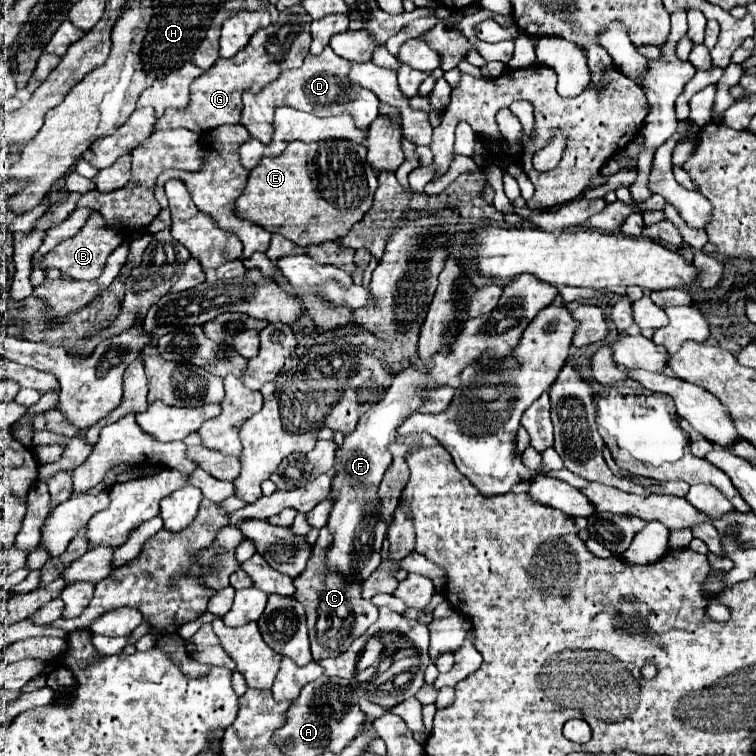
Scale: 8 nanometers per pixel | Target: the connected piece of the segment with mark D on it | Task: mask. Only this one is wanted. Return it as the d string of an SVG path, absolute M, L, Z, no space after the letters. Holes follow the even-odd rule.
M326 46L326 50L322 50L322 54L318 54L318 56L308 54L300 68L292 68L292 70L282 72L276 80L266 84L258 94L250 94L250 92L242 94L244 108L242 108L240 124L246 126L250 136L258 138L260 142L270 142L272 140L274 108L276 106L292 106L296 110L312 112L316 116L338 114L340 110L346 108L348 114L352 114L352 118L356 118L356 126L368 128L372 124L372 120L378 116L380 100L370 90L364 90L360 86L352 86L352 82L348 82L348 66L350 66L350 62L336 56L330 46ZM344 78L346 78L346 88L342 88Z

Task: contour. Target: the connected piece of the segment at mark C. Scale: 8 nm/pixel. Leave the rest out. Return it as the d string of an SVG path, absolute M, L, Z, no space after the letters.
M328 526L320 528L320 536L312 546L312 556L308 560L306 570L294 578L296 600L306 608L306 620L310 630L310 646L314 662L336 658L350 648L350 644L362 636L378 618L378 606L372 600L362 598L362 582L348 580L338 572L330 572L326 568L326 552L332 544L332 532Z

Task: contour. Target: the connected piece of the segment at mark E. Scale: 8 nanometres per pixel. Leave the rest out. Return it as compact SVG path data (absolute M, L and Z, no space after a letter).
M322 140L314 144L290 142L280 156L264 156L258 166L250 170L248 184L236 200L236 214L242 220L256 222L270 234L282 234L298 246L318 244L324 240L338 240L370 210L378 186L374 170L366 162L366 148L362 144L344 140Z

